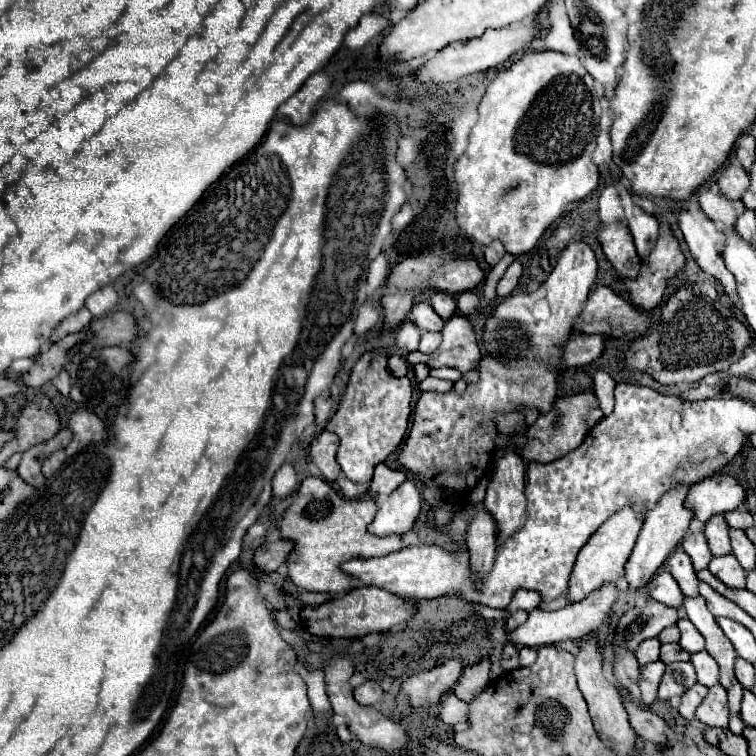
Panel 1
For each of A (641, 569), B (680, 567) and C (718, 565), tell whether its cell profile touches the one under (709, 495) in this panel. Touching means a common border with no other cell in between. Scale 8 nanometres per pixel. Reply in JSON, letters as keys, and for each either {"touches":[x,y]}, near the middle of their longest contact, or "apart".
{"A":{"touches":[689,505]},"B":"apart","C":"apart"}

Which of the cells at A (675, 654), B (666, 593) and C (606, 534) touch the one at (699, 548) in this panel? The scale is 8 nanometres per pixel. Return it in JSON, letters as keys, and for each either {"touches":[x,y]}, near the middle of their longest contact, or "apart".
{"A":"apart","B":"apart","C":"apart"}

